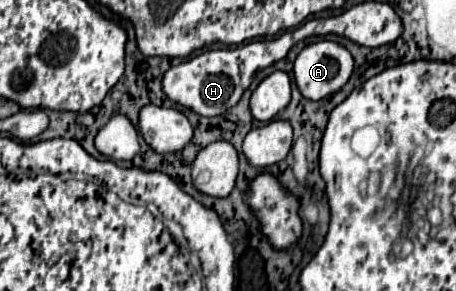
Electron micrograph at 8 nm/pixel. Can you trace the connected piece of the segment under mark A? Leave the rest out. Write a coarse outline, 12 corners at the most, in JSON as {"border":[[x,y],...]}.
{"border":[[338,42],[308,44],[294,80],[308,100],[338,92],[354,68]]}

